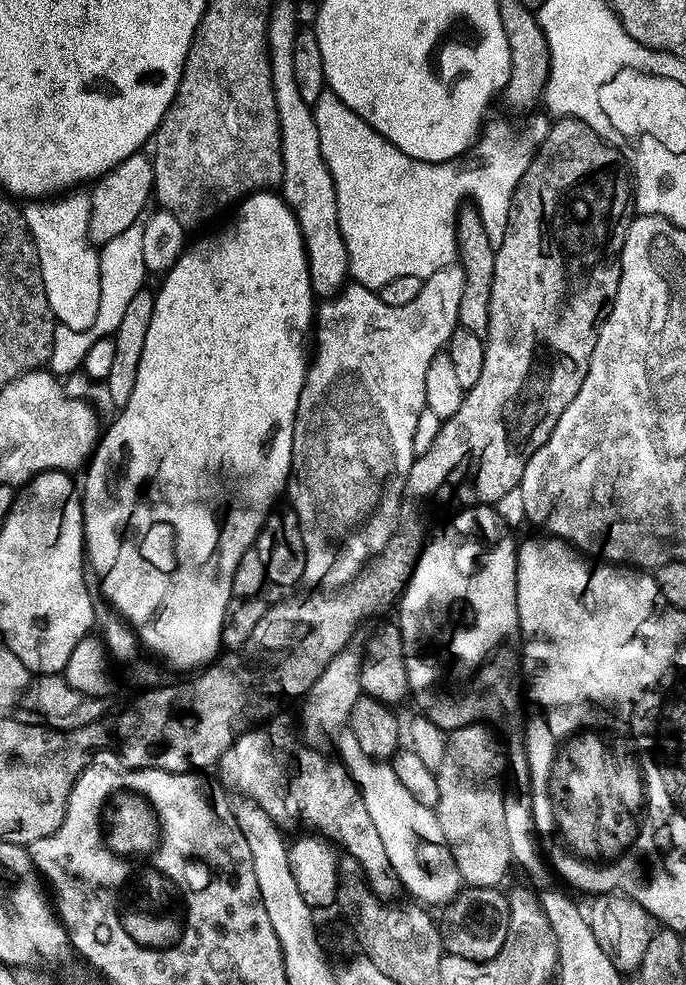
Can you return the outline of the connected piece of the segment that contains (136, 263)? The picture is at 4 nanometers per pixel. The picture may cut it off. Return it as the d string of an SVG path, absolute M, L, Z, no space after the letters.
M135 224L126 229L120 235L105 241L101 251L100 264L100 290L99 308L93 322L93 331L76 332L64 326L57 325L55 334L52 336L52 352L49 356L48 368L52 374L62 374L78 368L84 356L94 343L96 336L108 336L115 333L121 322L121 318L128 306L128 302L134 298L136 293L145 285L144 276L148 271L145 266L145 258L142 255L142 234L144 229L141 225Z

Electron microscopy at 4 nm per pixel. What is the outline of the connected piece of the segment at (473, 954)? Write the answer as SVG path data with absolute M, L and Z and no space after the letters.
M465 887L450 901L443 905L441 916L438 916L440 941L444 943L445 953L463 960L492 960L498 950L502 950L502 942L508 933L508 898L499 887L469 888Z

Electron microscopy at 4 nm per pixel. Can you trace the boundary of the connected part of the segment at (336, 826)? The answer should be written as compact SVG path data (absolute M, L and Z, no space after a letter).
M271 724L252 726L237 735L232 745L219 758L218 769L220 768L221 778L242 791L240 793L253 800L259 808L266 810L266 814L270 814L270 818L280 825L281 829L289 830L288 828L305 824L308 827L305 829L315 830L334 841L341 849L344 847L349 852L347 855L356 860L364 871L364 879L372 887L373 894L381 898L399 897L396 895L401 895L402 892L400 880L390 866L390 858L386 858L386 846L382 846L382 837L378 835L378 829L366 810L366 802L362 802L362 794L344 769L343 763L336 758L331 760L330 757L300 744L290 725Z

